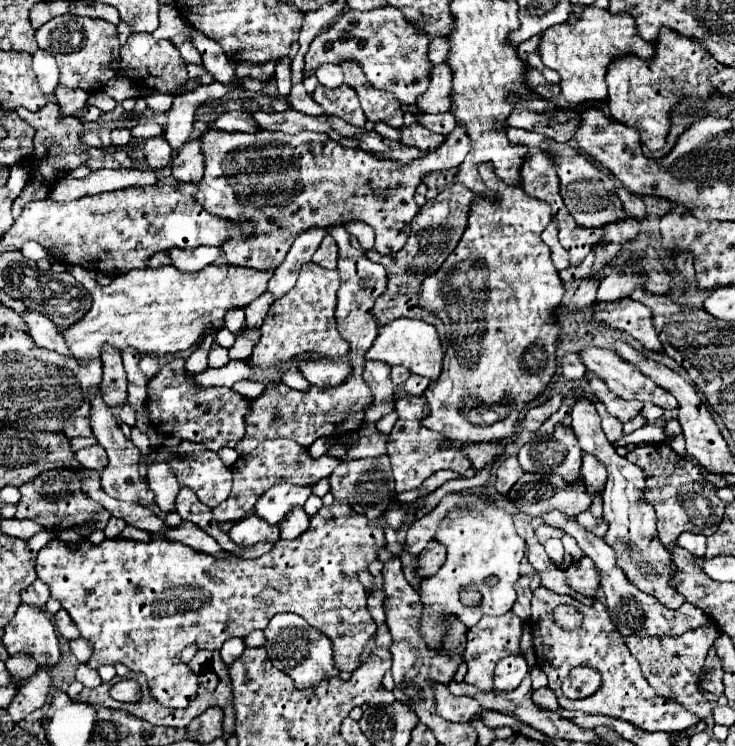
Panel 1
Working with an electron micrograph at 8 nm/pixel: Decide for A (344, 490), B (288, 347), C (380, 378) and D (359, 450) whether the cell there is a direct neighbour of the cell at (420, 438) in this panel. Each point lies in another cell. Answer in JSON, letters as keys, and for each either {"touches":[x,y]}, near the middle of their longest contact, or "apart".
{"A":{"touches":[391,471]},"B":"apart","C":{"touches":[393,397]},"D":{"touches":[386,444]}}

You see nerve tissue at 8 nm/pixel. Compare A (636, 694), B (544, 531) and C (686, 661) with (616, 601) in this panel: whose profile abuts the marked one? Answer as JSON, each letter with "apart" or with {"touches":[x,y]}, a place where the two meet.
{"A":{"touches":[612,622]},"B":{"touches":[555,528]},"C":{"touches":[665,634]}}

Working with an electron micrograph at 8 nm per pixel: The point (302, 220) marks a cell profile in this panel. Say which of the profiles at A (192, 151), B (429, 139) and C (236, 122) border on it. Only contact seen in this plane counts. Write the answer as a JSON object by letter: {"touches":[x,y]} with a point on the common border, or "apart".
{"A":{"touches":[203,160]},"B":{"touches":[437,148]},"C":{"touches":[231,131]}}

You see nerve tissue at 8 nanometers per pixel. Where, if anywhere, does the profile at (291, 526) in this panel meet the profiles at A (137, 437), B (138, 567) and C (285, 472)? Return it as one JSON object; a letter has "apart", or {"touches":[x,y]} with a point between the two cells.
{"A":"apart","B":{"touches":[300,534]},"C":"apart"}

